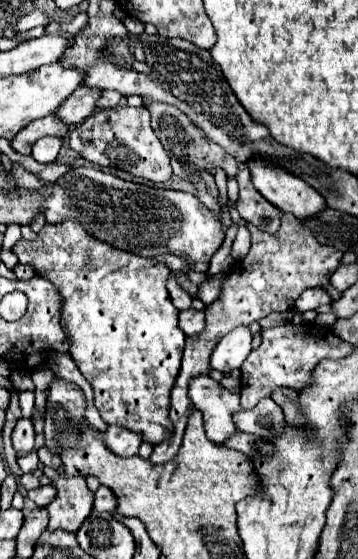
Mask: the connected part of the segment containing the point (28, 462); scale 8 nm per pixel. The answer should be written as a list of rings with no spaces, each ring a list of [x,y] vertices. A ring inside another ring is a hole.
[[[33,452],[33,454],[27,454],[27,456],[23,456],[23,458],[19,458],[17,462],[19,462],[21,470],[23,470],[23,472],[29,472],[29,474],[39,468],[39,458],[37,458],[35,452]]]

